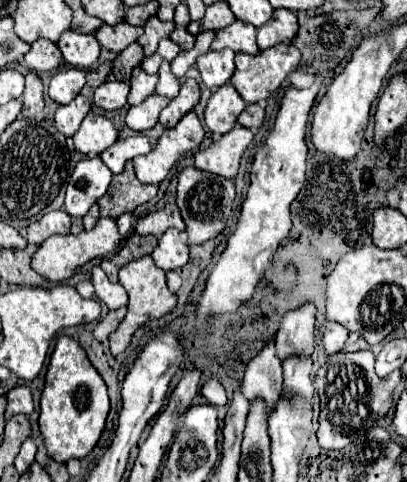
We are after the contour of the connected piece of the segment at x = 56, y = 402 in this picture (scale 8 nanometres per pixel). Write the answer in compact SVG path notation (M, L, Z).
M60 336L46 372L46 388L42 392L38 418L48 456L60 464L66 464L70 458L88 456L106 428L108 412L110 400L102 376L74 338Z

